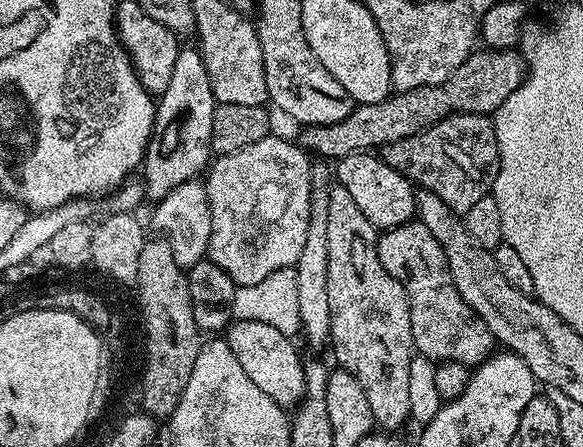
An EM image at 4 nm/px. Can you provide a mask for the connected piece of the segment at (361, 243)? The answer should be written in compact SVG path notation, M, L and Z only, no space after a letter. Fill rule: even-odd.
M334 184L329 190L327 203L327 307L331 315L331 350L337 356L336 364L355 375L355 379L359 379L362 384L374 422L382 430L397 431L404 421L410 420L411 398L408 385L411 359L415 355L411 335L411 307L405 283L392 277L387 267L383 267L379 261L378 236L379 230L371 223L371 219L367 219L367 215L363 215L363 211L359 211L347 187Z

